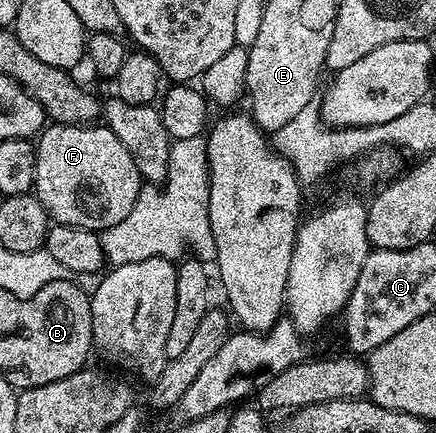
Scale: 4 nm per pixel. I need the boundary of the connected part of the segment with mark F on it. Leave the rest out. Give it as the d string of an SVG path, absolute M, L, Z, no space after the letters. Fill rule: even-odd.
M48 123L37 137L35 144L35 186L34 196L45 206L48 217L56 224L68 224L84 228L90 232L102 233L104 228L112 228L133 210L141 187L141 177L121 139L106 126L95 124Z

